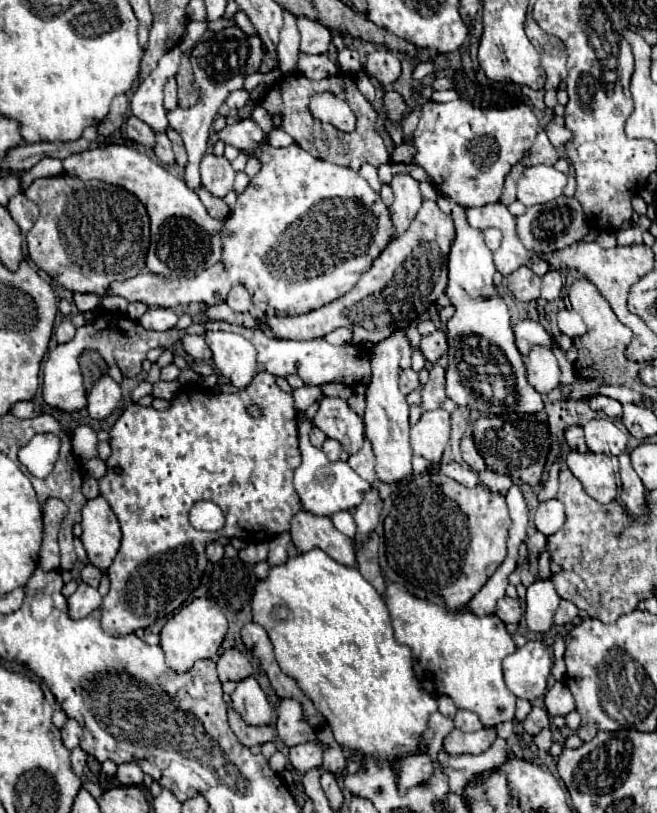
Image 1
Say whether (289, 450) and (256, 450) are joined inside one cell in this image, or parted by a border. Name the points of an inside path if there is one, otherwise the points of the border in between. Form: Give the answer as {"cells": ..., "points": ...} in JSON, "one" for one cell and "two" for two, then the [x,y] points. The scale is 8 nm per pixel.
{"cells":"one","points":[[283,444]]}

